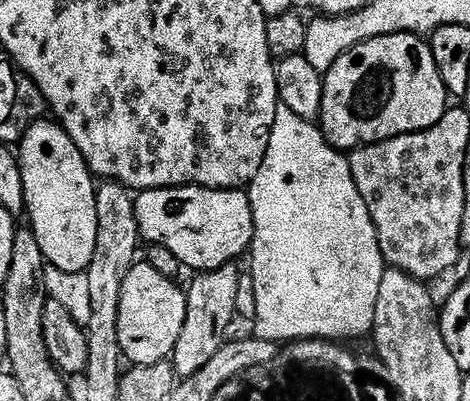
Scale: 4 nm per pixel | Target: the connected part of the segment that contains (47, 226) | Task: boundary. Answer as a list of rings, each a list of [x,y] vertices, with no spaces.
[[[59,122],[32,123],[18,144],[24,205],[45,260],[66,273],[87,272],[98,241],[97,180]]]

